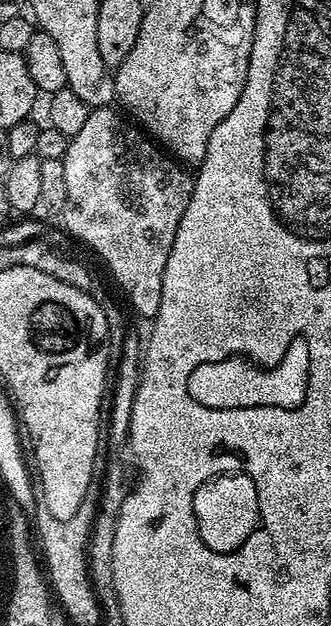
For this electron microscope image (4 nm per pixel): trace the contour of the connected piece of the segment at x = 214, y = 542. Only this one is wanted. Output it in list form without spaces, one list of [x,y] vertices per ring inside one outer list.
[[[244,473],[215,476],[198,488],[194,496],[195,522],[199,536],[215,553],[236,552],[259,527],[260,507],[254,482]]]

